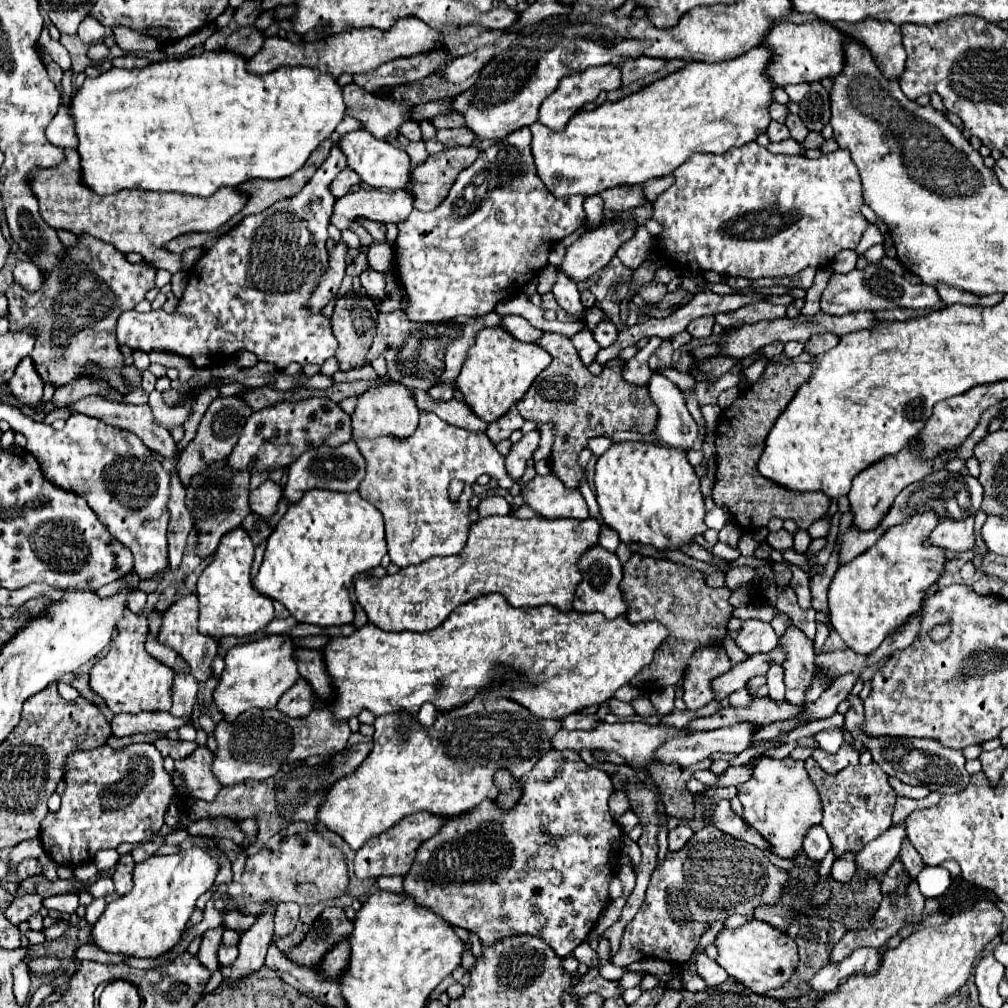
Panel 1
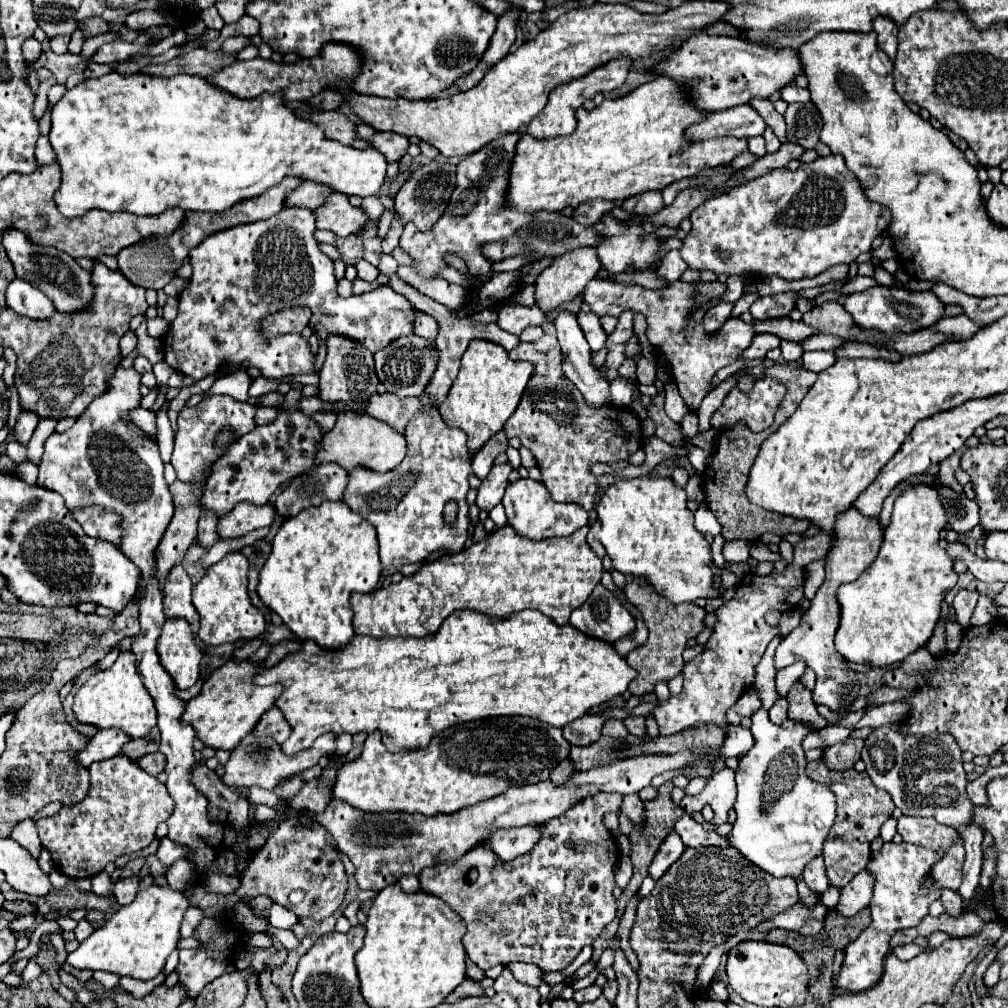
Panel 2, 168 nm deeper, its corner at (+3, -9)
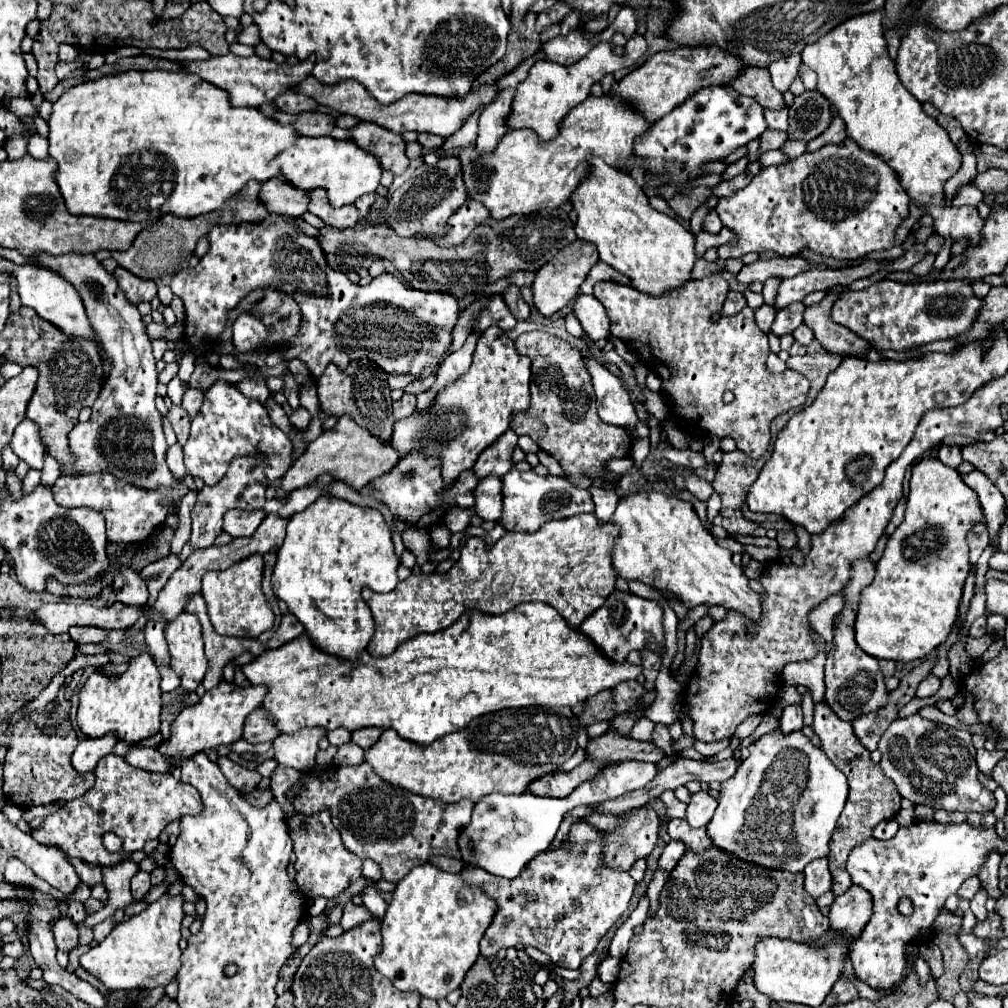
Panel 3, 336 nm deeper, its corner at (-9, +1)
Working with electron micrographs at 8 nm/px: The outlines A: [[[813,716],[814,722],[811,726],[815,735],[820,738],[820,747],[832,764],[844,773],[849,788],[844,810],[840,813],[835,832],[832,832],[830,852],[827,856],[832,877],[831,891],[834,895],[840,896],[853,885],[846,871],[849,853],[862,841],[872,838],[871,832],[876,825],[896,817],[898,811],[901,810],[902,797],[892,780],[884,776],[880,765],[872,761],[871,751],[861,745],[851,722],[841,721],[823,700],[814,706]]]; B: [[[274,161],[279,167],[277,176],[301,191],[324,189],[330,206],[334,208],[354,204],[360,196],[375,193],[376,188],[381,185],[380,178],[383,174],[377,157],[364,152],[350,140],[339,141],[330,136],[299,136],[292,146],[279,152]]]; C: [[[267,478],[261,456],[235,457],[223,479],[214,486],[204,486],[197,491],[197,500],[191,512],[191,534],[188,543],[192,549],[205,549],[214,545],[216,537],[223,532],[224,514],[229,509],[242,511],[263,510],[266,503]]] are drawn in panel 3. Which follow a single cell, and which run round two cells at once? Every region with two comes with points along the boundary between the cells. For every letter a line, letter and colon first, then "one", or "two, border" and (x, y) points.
A: one
B: one
C: one

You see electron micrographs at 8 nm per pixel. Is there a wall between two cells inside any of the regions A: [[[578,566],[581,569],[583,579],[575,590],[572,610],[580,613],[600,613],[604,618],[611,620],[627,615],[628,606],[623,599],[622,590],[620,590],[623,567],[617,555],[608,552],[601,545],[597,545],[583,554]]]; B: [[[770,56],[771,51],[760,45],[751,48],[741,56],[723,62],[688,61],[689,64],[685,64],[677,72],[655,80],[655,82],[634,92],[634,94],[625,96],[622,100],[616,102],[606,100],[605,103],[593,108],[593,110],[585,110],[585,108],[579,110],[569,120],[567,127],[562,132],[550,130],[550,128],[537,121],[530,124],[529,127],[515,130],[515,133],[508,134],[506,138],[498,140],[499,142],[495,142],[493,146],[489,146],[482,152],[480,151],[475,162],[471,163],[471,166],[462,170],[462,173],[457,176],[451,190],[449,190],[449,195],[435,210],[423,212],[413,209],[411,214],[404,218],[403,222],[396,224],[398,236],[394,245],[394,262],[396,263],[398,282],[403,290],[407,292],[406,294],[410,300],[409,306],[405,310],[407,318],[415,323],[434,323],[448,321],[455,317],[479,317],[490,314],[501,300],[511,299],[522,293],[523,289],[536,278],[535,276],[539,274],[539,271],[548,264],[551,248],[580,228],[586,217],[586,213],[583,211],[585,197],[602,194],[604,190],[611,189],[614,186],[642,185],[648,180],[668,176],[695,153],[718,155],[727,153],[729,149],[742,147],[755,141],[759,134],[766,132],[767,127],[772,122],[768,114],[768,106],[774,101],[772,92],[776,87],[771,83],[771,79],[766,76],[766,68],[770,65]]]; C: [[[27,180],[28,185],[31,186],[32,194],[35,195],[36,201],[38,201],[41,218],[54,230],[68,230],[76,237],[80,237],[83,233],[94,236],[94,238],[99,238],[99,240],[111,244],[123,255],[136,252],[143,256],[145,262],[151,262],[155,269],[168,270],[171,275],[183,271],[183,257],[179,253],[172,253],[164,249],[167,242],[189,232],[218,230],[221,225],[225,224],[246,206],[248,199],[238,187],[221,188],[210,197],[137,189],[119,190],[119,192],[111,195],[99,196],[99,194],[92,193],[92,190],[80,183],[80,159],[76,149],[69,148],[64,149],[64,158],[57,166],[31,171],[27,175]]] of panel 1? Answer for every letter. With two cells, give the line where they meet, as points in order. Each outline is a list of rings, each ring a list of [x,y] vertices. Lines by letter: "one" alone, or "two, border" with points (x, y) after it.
A: one
B: two, border (528, 127), (530, 153), (535, 173), (542, 184), (557, 197), (572, 194), (584, 197)
C: one

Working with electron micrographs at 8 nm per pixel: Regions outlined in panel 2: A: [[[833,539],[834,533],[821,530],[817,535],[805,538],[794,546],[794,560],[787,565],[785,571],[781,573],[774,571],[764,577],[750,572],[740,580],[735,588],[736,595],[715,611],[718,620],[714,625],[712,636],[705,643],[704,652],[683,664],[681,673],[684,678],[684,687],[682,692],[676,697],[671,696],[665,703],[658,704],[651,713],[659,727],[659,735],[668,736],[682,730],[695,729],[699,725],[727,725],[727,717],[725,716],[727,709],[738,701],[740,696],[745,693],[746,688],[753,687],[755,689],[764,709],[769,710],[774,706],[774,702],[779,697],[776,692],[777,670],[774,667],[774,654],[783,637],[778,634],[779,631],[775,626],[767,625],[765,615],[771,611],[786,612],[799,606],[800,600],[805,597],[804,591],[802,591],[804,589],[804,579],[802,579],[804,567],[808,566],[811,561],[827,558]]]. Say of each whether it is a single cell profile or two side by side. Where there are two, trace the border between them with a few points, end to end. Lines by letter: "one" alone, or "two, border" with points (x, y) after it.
A: two, border (778, 634), (767, 645), (755, 665), (752, 686)

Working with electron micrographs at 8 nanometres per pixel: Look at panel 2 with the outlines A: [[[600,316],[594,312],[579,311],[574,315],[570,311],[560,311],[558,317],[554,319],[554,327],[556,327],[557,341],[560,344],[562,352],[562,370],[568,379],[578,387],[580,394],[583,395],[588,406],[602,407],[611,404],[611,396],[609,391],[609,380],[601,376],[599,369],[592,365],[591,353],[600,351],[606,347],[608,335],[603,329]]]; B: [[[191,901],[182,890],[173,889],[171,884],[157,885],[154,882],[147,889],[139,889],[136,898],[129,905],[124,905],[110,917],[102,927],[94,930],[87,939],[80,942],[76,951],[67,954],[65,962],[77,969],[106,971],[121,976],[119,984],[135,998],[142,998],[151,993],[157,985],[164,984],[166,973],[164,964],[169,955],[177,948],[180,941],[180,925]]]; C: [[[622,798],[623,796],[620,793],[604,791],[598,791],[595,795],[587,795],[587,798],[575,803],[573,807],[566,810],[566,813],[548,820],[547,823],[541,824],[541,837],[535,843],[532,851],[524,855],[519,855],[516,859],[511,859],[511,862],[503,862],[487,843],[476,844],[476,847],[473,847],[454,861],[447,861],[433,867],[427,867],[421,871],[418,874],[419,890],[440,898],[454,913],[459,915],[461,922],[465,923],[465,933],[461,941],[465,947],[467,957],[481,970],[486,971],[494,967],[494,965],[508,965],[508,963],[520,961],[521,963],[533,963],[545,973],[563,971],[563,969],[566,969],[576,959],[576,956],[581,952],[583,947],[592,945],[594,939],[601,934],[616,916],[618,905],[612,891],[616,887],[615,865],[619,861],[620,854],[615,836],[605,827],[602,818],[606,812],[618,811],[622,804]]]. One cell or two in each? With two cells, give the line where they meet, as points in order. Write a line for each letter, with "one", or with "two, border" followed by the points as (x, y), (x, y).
A: two, border (577, 315), (579, 327), (588, 346), (593, 351)
B: two, border (162, 971), (152, 978), (146, 979), (134, 978), (128, 975), (121, 976)
C: one

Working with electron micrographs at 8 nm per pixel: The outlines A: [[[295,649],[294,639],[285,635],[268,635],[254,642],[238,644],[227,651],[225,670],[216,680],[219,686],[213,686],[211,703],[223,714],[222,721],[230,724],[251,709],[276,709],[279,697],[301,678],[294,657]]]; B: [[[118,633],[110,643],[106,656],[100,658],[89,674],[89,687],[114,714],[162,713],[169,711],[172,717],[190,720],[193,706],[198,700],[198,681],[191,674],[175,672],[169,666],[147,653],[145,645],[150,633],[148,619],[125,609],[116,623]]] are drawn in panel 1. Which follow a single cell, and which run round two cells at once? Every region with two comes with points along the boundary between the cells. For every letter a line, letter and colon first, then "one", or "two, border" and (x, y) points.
A: one
B: two, border (175, 672), (171, 677), (171, 703), (168, 710)

